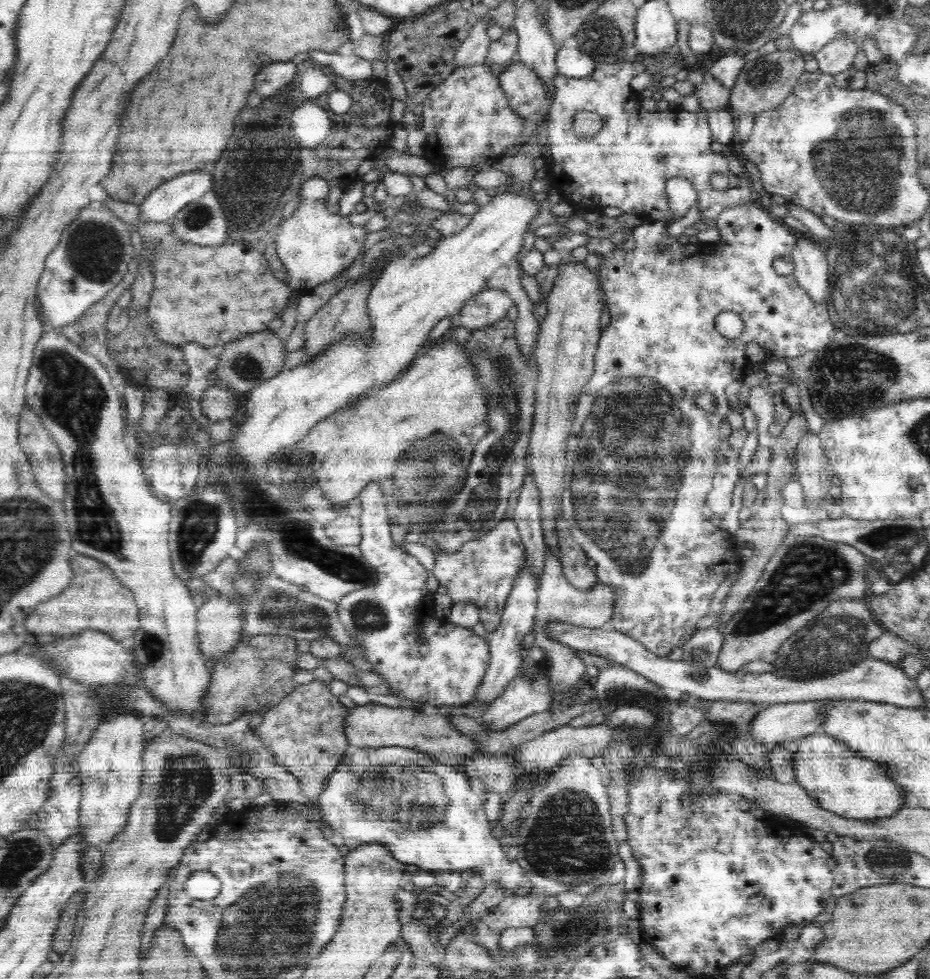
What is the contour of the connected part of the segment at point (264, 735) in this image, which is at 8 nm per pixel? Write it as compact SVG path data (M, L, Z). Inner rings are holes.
M315 678L309 683L286 689L280 703L265 711L262 722L253 733L272 749L278 762L300 780L302 792L316 800L349 748L344 733L344 718L348 711L330 692L329 682Z

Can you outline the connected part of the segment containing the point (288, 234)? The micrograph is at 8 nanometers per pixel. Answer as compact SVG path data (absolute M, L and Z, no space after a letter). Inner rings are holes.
M308 180L308 182L304 182L300 194L297 194L298 198L301 198L300 206L291 218L280 224L280 232L278 232L276 240L277 254L288 273L290 273L287 284L294 290L316 288L318 284L326 284L328 280L332 280L334 276L344 272L360 256L360 252L364 248L366 236L368 236L365 226L354 226L354 224L350 223L348 217L343 218L339 214L332 214L328 210L328 194L329 186L325 180Z

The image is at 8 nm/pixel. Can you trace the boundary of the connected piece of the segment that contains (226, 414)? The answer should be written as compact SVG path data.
M210 383L201 401L196 405L197 411L202 412L210 422L232 418L240 407L236 397L223 386Z

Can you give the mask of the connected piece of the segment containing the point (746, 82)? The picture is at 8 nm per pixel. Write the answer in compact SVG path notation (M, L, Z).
M778 49L775 52L760 54L757 58L746 61L744 68L736 80L736 85L730 90L728 110L735 116L743 113L758 116L762 112L774 110L776 106L792 94L798 84L800 76L806 71L806 56L796 49Z

